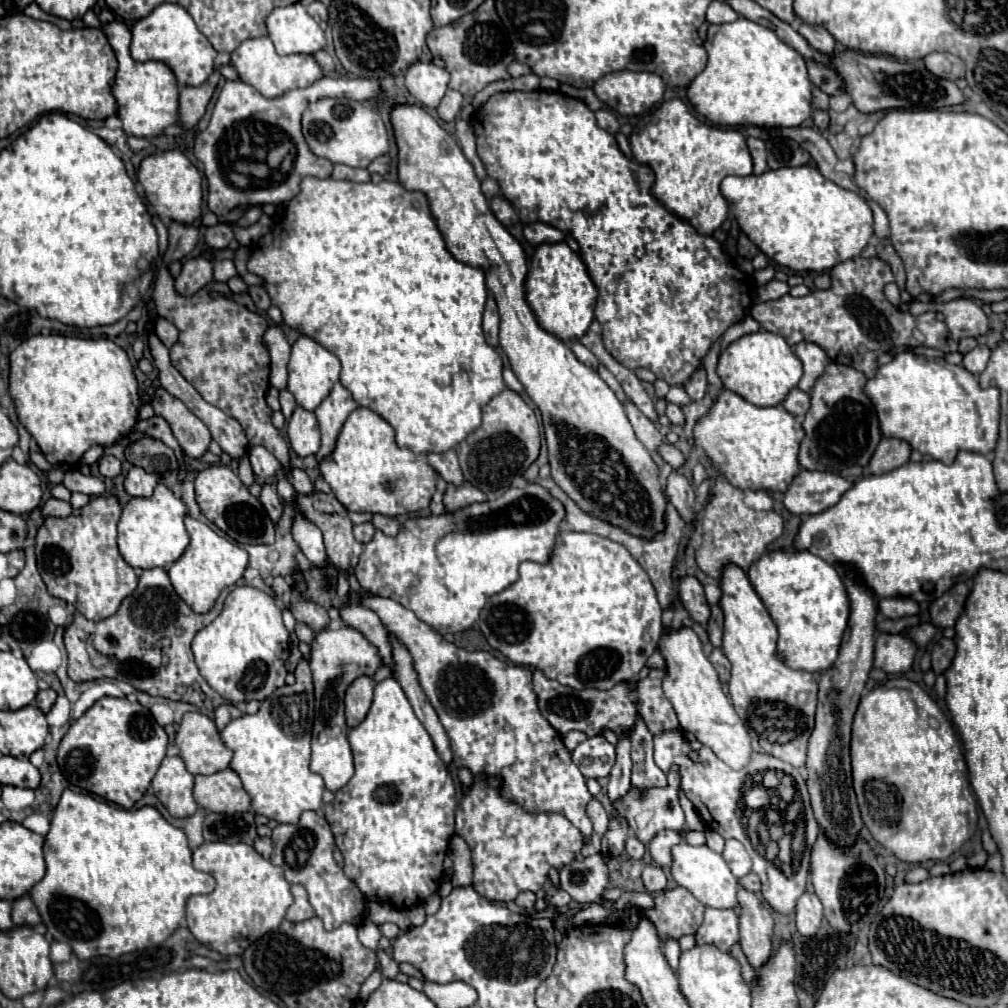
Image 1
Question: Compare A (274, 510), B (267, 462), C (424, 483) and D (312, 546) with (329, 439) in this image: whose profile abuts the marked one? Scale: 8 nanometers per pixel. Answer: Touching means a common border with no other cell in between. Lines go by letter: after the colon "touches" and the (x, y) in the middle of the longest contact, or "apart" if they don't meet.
A: apart
B: apart
C: touches (338, 435)
D: apart

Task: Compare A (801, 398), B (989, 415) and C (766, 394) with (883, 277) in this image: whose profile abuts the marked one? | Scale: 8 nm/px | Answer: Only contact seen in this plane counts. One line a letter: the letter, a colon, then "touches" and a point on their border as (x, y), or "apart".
A: apart
B: touches (875, 373)
C: touches (779, 335)

